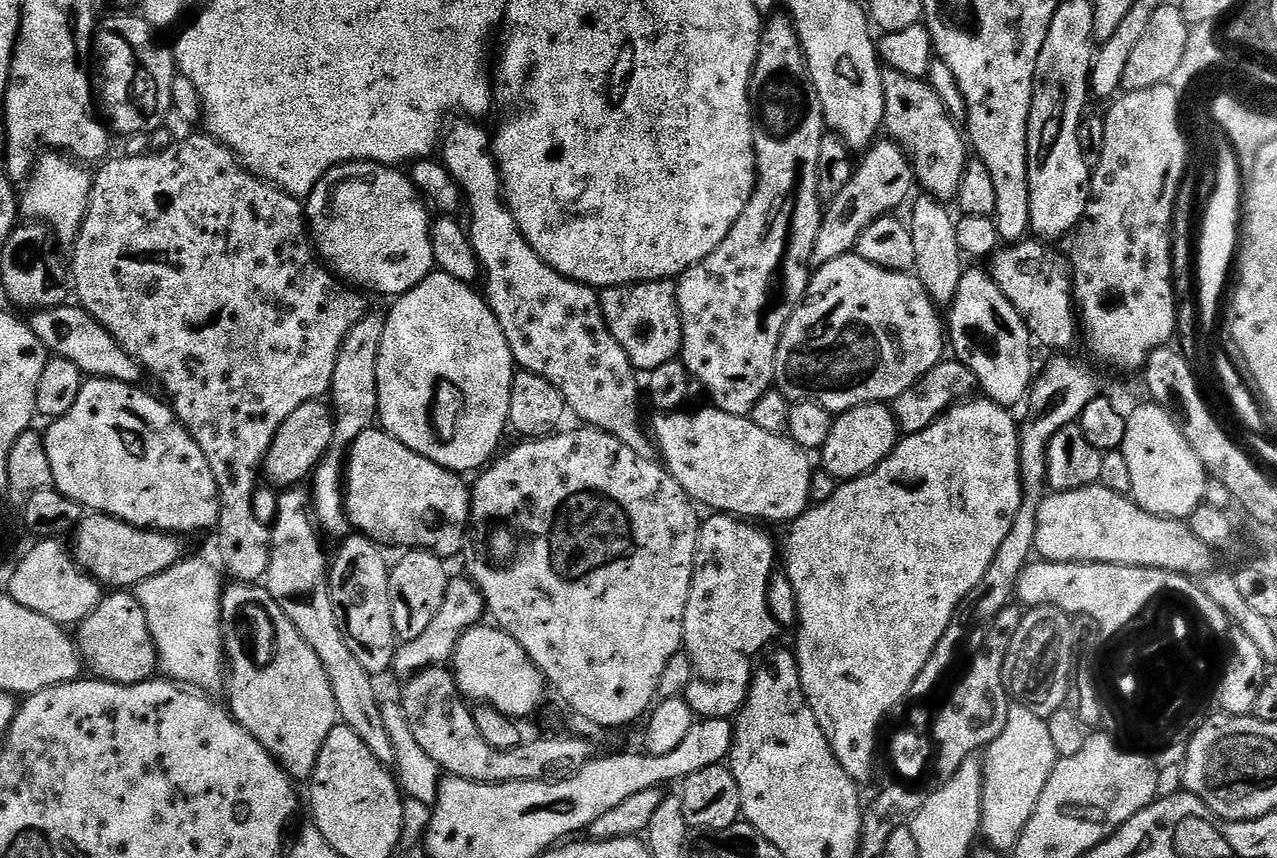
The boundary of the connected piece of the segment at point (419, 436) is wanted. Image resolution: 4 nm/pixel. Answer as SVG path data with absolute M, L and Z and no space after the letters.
M439 270L433 271L431 276L427 276L421 284L414 286L409 292L405 292L393 304L396 305L386 312L384 333L378 354L378 406L376 410L379 427L394 438L398 438L398 442L402 442L410 450L422 454L422 458L430 458L430 462L434 462L446 470L457 474L479 473L501 451L500 439L503 438L504 431L507 433L510 428L508 415L510 414L510 390L514 375L514 361L510 346L506 342L506 334L502 334L502 326L498 326L498 318L494 318L487 300L473 285L464 284L457 278L452 278L450 274Z

